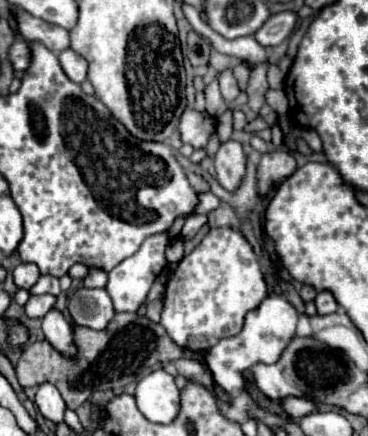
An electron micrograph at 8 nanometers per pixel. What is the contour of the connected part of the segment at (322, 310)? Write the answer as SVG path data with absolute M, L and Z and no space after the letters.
M319 292L317 298L315 298L315 306L317 306L317 314L319 314L319 316L333 314L333 312L337 312L337 308L339 308L339 304L335 302L335 298L333 298L331 292Z

